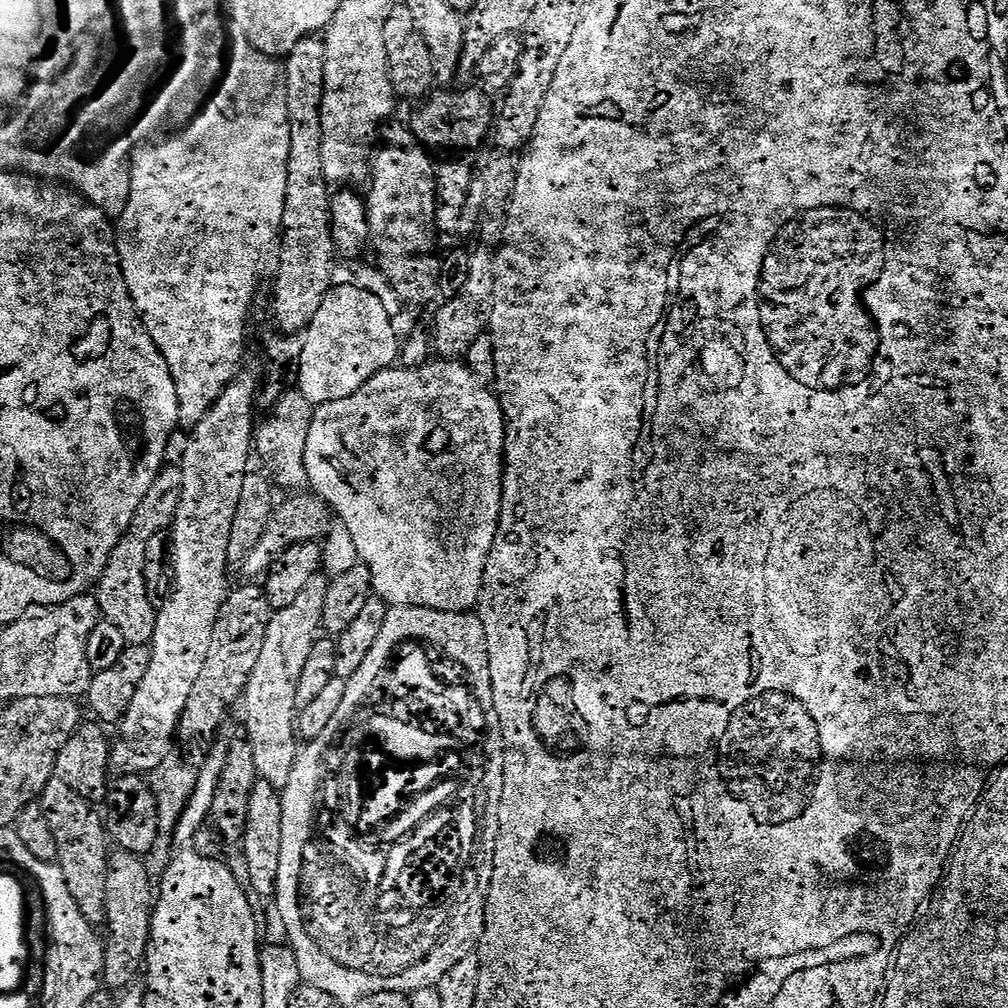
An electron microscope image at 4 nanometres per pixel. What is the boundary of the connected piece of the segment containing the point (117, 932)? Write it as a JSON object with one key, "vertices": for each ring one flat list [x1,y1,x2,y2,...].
{"vertices":[[117,847,108,857,106,906,108,936,104,944,103,985,110,990,124,990,141,975,146,964,148,942,152,939,152,913,154,911,154,876,144,865,145,857,139,852,128,852]]}

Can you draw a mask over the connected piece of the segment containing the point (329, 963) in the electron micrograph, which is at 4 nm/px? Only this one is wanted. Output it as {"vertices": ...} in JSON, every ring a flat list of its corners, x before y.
{"vertices":[[284,828,284,844,292,844,292,848,284,848,284,868,278,868,278,882,280,891,274,897,274,905,282,912,282,919,286,924,286,930,289,934,300,932,296,937,291,937,290,943,294,954,298,958,298,970,300,971,301,981,305,985,321,988,326,990,326,994,330,994,341,1006,354,1006,364,998,364,980,368,980,368,972,355,972,346,966,342,966,338,962,334,962,334,958,326,958,323,950,312,940,310,934,305,930,306,928,306,912,303,908,300,909,300,902,302,904,302,895,300,892,300,879,302,878,303,860,296,860,296,848,300,848,300,840,304,840,304,832,312,832,308,828]]}

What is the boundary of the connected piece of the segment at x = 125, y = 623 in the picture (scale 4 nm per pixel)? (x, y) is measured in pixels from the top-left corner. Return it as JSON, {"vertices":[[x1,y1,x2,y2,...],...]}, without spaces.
{"vertices":[[139,534,121,535,116,549,108,564,104,567,104,575,98,581,99,595,104,595,103,603,113,608,120,615,119,623,129,645,147,645,156,629,157,609,152,608,152,600,148,597,148,580,144,577,144,567,148,564,148,548,145,537]]}

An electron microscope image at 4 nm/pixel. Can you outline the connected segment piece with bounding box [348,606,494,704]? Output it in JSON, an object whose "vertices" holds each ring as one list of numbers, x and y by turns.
{"vertices":[[418,606,388,608,386,622,382,622,382,631,378,633,374,647,370,650,370,654,366,654,362,666,358,666,360,676,356,676,356,684,352,684,352,692,348,692,348,700,356,700,356,696,360,696,360,688,364,688,364,684,368,684,368,680,372,680,372,676,377,676,376,668,387,669,396,649,413,638,419,638,428,646,441,647,445,656,456,656,463,665,467,665,468,669,474,670,478,682,478,686,474,690,476,704,482,700,494,700,494,690,490,678,490,652,486,642,486,630,482,626,479,615,473,614,471,611,443,612]]}

